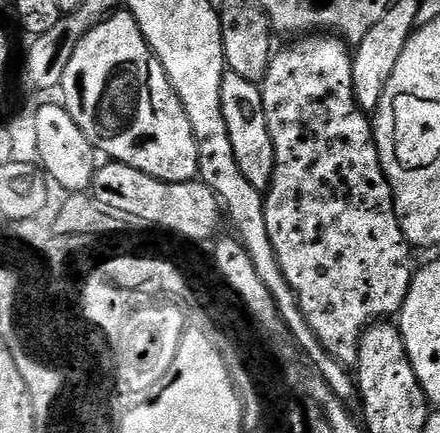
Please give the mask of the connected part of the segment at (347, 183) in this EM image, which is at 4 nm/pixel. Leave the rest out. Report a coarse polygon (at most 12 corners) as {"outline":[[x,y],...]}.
{"outline":[[302,35],[260,82],[264,223],[344,366],[410,252],[352,53]]}

